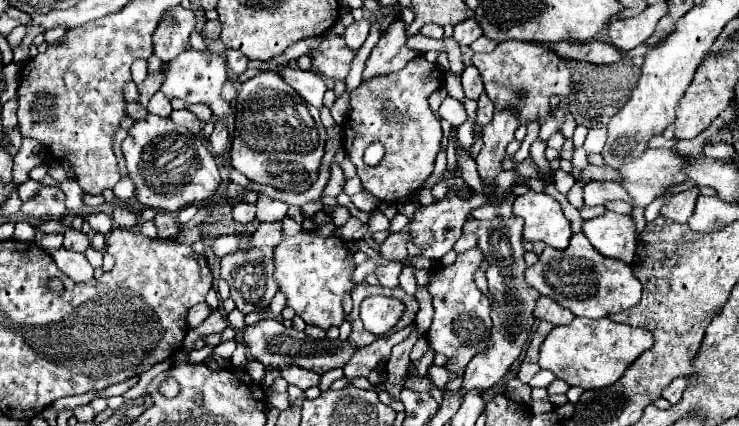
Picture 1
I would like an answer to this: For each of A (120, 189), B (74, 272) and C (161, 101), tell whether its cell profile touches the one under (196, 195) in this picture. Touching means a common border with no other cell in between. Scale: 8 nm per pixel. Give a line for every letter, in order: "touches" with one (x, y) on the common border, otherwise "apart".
A: touches (133, 184)
B: apart
C: touches (158, 115)

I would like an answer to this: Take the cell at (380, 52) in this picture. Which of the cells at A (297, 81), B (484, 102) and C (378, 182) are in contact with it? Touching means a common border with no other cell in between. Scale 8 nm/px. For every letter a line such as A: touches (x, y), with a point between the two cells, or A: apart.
A: apart
B: apart
C: touches (391, 72)

